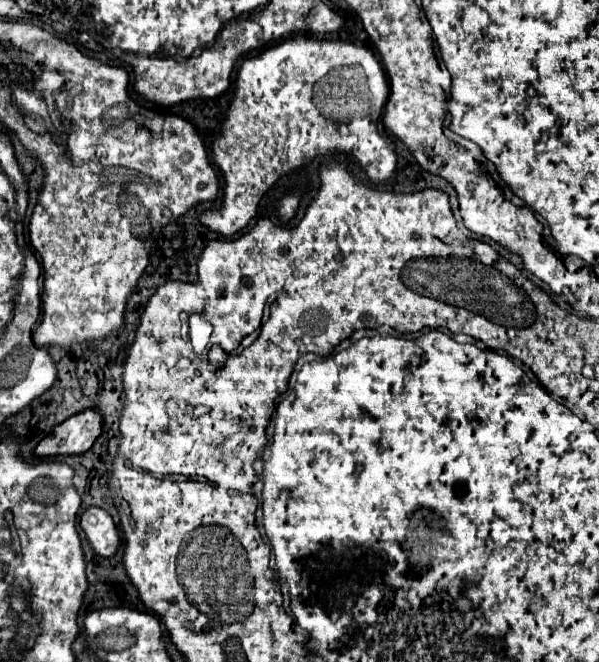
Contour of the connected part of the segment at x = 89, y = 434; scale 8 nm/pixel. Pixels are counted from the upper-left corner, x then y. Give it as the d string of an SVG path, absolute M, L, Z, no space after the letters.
M82 411L54 427L54 433L44 437L36 447L36 457L78 455L90 449L102 431L102 417L96 411Z

